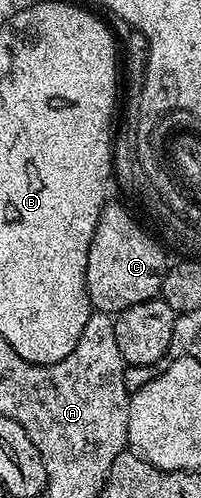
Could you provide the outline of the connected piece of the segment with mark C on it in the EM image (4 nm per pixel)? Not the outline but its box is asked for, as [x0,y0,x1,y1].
[86,200,168,316]

